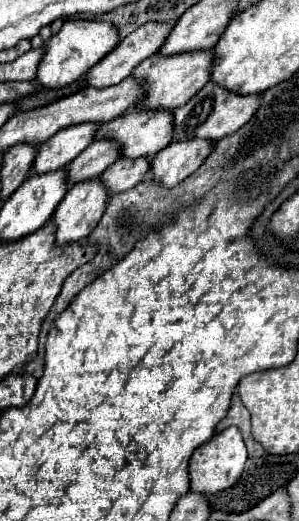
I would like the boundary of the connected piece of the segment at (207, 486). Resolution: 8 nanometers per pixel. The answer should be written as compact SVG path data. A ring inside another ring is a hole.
M228 427L226 431L216 433L206 445L200 445L190 459L190 491L200 495L212 495L232 487L240 479L244 463L246 463L246 445L242 441L240 431L236 427Z

